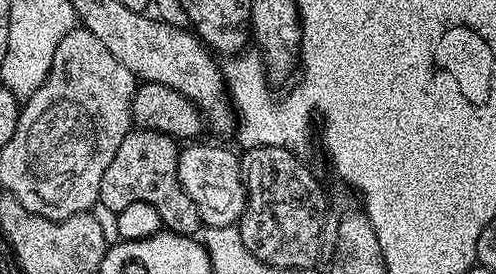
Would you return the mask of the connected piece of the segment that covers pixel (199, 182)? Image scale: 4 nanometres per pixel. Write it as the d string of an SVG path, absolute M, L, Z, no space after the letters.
M190 143L190 145L181 150L178 154L178 178L182 184L182 189L196 203L196 211L200 211L200 219L203 226L228 227L237 225L244 207L246 206L246 183L244 180L244 170L236 152L225 149L222 145L198 145L202 143Z

